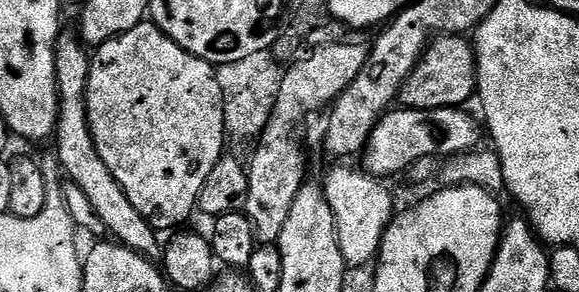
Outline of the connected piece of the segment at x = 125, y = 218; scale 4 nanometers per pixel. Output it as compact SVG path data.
M63 36L55 43L55 79L59 89L59 119L53 135L55 154L59 157L64 172L67 173L66 177L73 184L77 184L77 188L81 188L85 196L89 196L89 204L93 204L93 212L101 216L101 224L105 224L107 234L114 241L144 256L158 255L161 250L160 235L144 220L141 212L137 212L137 208L129 204L129 196L125 196L121 184L113 180L113 172L105 168L93 144L85 105L91 59L84 43L78 37L75 38Z

